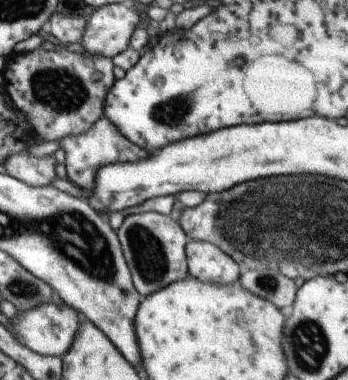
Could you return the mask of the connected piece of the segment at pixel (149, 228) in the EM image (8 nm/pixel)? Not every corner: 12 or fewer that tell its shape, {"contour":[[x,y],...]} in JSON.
{"contour":[[156,212],[117,234],[144,298],[186,278],[185,232]]}

